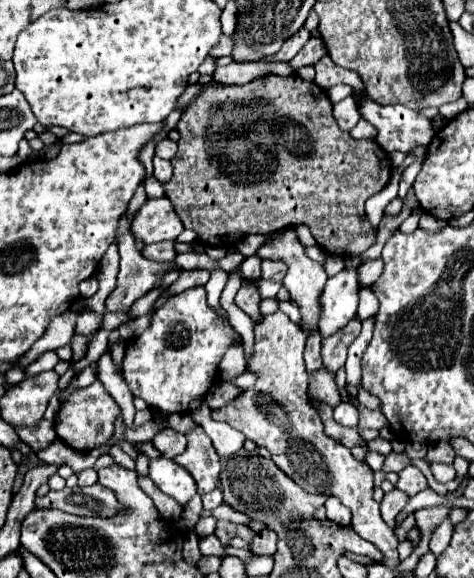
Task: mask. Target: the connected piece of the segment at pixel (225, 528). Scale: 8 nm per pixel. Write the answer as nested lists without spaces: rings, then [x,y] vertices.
[[[219,520],[217,522],[217,528],[215,528],[215,536],[221,540],[223,546],[229,546],[229,538],[237,536],[237,526],[231,524],[231,522],[225,522],[225,520]]]

